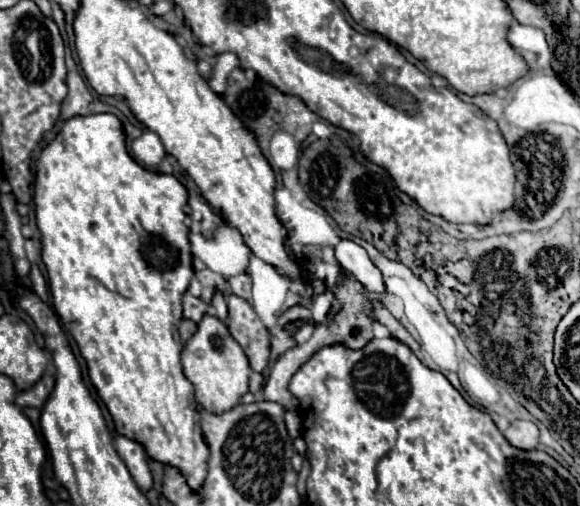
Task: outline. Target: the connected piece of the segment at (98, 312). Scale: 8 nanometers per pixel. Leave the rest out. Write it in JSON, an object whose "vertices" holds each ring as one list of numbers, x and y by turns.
{"vertices":[[89,114,89,116,73,116,65,122,65,126,59,130,59,134,41,150,37,166,35,166,35,215,36,224,39,228,41,236,41,259,47,269,47,281,51,294,53,294,53,308,57,313,62,326,68,335,75,338,81,356,87,362,89,368,89,378,97,388,97,394,101,396,101,400,105,402,105,406,109,408,117,432,121,432,123,436,137,440,145,446,147,454,153,460,159,460,163,464,171,464,179,470,183,470,189,486,193,490,199,490,199,486,203,484,203,478,207,474,207,458,209,458,209,448,203,440,201,434,201,426,199,426,199,412,197,412,197,402,193,396,193,384,185,378,183,370,181,370,181,340,179,340,179,322,181,322,181,298,191,282,193,276,193,256,191,256,191,248,189,248,189,228,185,226,185,204,187,204,187,188,171,174,159,174,159,172,151,172,147,168,143,168,141,164,137,164,131,154,125,148,125,136,123,134,123,124,119,122,119,118,115,114]]}

